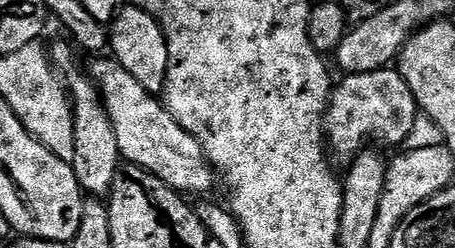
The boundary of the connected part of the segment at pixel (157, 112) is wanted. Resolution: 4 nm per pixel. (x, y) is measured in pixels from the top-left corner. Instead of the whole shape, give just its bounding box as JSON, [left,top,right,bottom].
[88,57,216,196]

